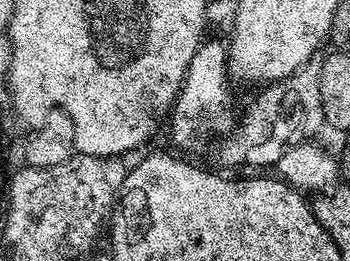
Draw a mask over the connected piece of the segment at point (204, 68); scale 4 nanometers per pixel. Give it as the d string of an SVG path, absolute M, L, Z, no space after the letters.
M221 40L209 41L202 41L201 47L195 52L167 122L167 130L169 126L169 134L177 146L193 146L196 142L203 141L208 134L228 133L235 124L232 90L234 87L229 77L227 46Z

